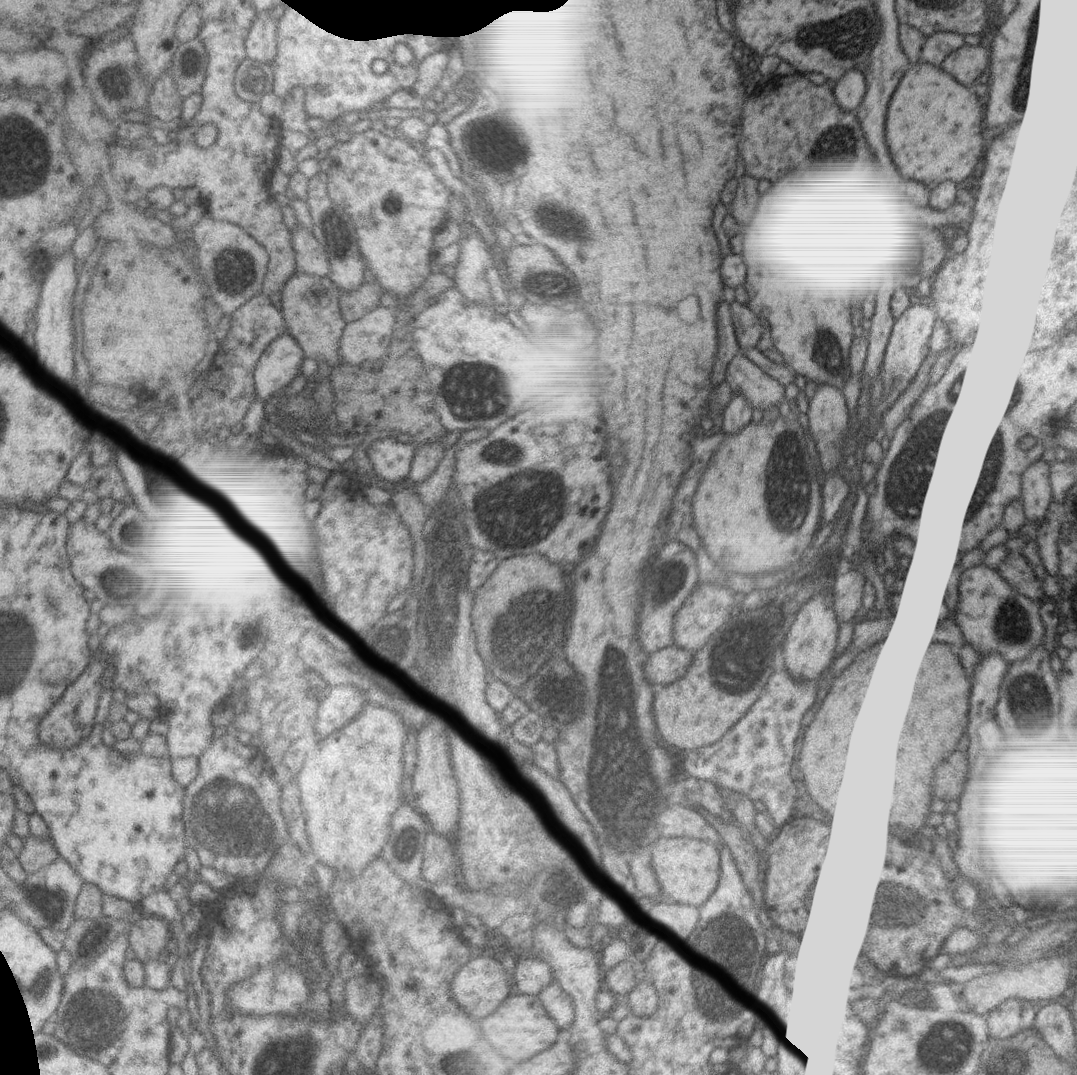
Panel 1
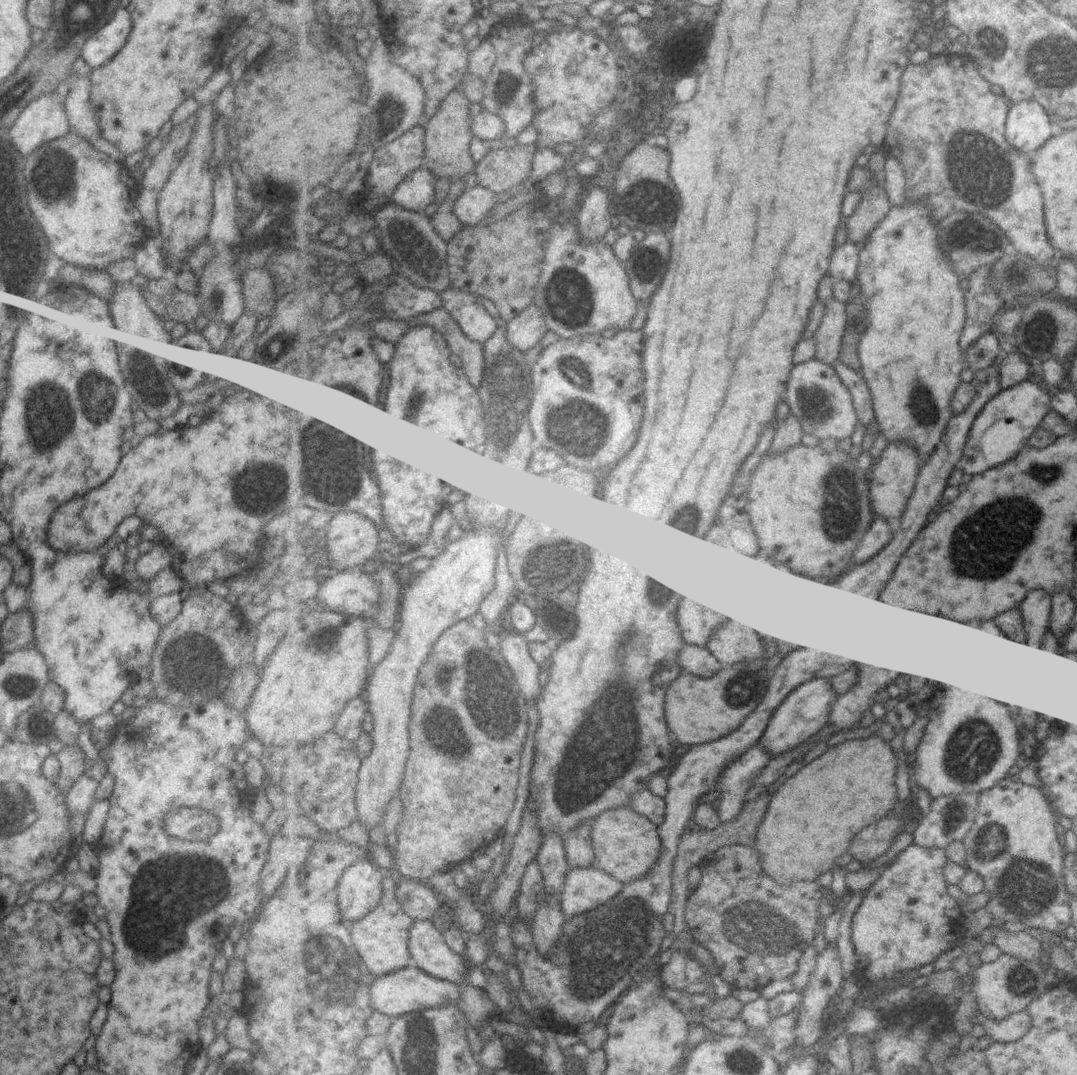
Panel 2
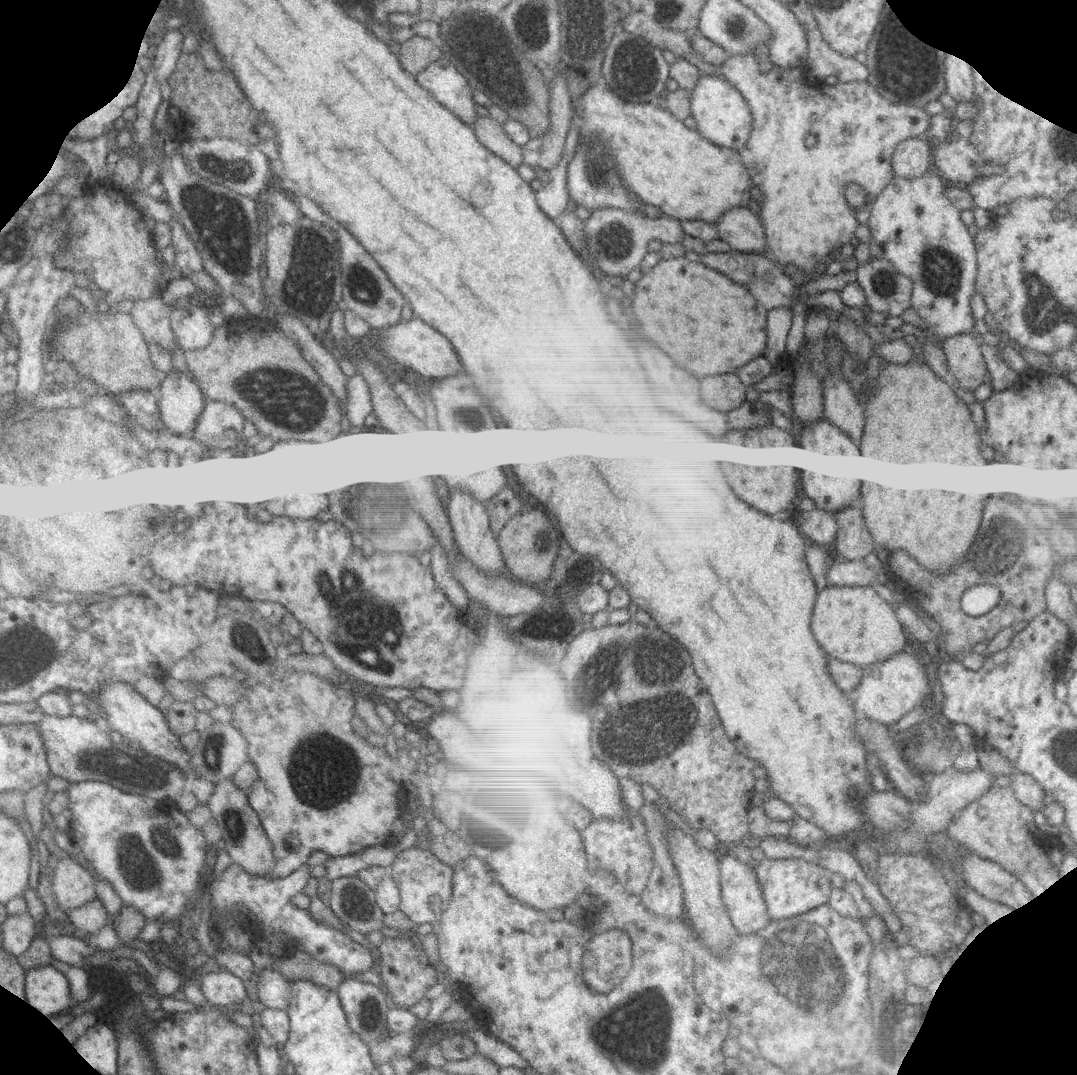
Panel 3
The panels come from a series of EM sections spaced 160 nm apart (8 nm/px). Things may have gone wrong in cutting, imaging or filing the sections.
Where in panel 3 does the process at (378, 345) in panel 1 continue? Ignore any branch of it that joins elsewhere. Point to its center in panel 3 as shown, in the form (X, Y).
(220, 424)

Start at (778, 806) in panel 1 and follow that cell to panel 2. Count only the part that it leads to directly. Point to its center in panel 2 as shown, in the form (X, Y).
(736, 787)

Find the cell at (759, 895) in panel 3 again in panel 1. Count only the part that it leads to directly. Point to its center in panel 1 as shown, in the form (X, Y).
(483, 986)

